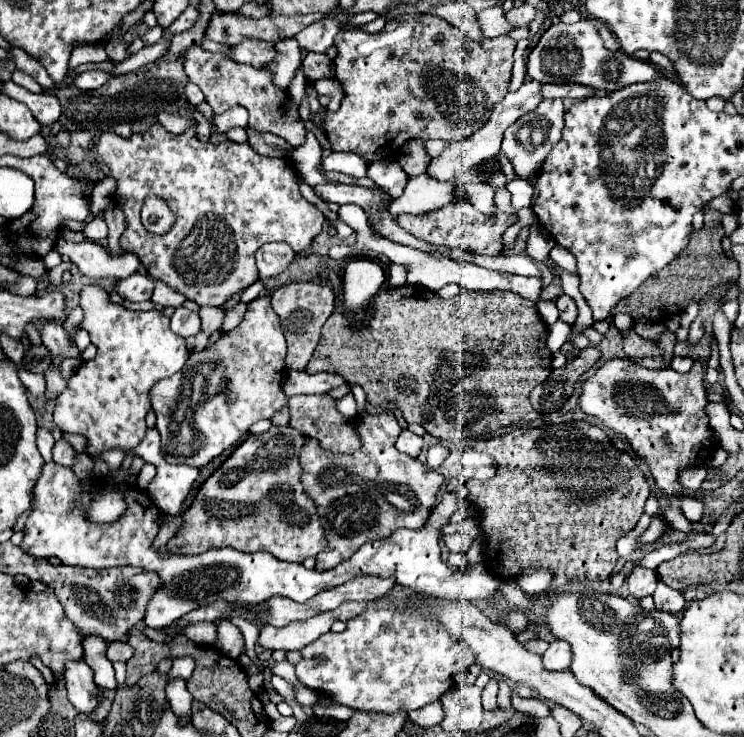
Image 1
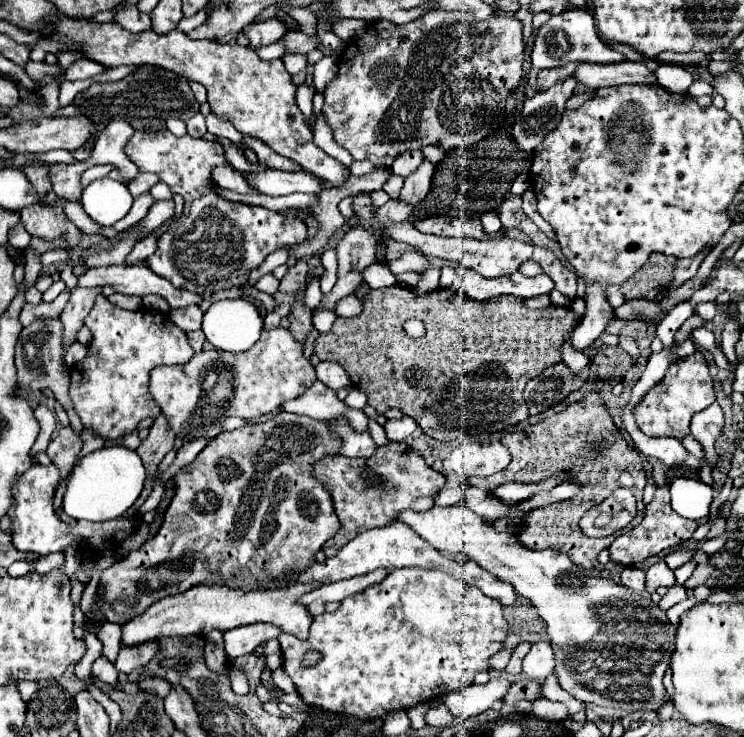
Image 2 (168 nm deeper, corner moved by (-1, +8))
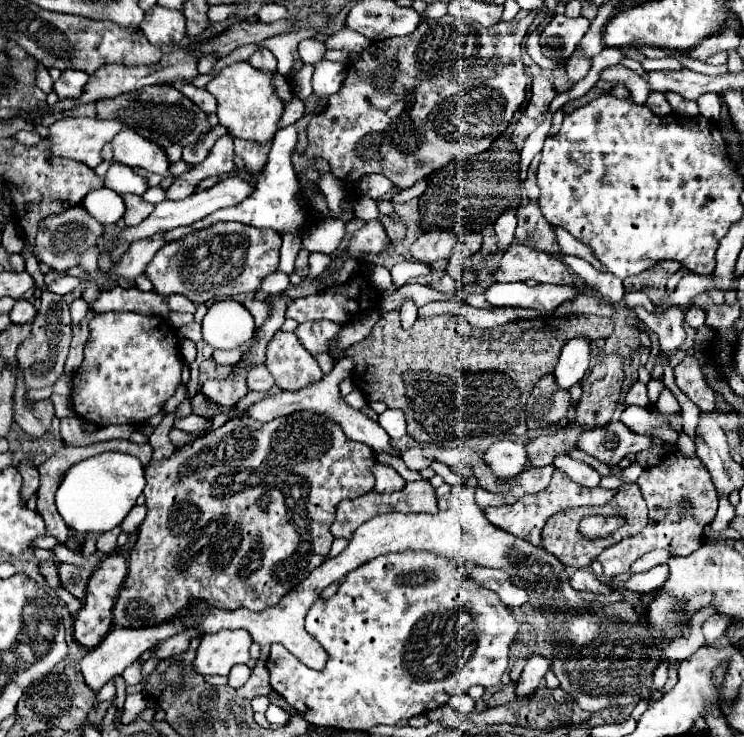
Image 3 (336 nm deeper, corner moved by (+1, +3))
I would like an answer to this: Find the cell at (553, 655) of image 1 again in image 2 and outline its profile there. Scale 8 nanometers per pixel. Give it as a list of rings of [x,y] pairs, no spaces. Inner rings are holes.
[[[535,642],[527,656],[523,658],[523,674],[533,680],[545,680],[553,674],[555,658],[549,642]]]

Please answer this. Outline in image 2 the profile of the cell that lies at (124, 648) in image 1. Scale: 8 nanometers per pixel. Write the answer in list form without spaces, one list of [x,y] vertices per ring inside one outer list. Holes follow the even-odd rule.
[[[157,642],[139,644],[139,648],[121,648],[119,650],[119,658],[115,662],[115,668],[121,674],[131,674],[133,670],[149,664],[151,658],[157,654],[157,650],[159,650]]]

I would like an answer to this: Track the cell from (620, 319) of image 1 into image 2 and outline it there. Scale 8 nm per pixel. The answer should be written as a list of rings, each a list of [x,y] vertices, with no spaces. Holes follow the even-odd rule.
[[[609,286],[607,288],[607,302],[611,304],[611,308],[617,308],[617,306],[621,306],[625,302],[625,296],[621,294],[619,286]]]

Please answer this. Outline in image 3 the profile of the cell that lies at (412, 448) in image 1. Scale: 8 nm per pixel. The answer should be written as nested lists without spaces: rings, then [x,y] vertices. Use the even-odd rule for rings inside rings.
[[[387,409],[379,421],[377,421],[391,439],[401,439],[407,435],[407,423],[405,423],[405,415],[397,409]]]

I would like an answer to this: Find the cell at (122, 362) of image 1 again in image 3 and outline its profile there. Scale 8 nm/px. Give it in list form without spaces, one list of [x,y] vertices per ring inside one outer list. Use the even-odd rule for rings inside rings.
[[[101,313],[89,321],[89,341],[85,345],[85,359],[73,375],[73,409],[85,421],[91,421],[99,427],[129,423],[143,425],[147,419],[157,415],[167,399],[175,393],[181,383],[183,357],[179,355],[179,339],[175,329],[163,317],[147,317],[139,313]]]

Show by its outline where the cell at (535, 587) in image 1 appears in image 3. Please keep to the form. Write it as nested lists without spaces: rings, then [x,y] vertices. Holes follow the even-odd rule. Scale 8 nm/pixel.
[[[467,483],[461,487],[461,491],[457,491],[453,495],[453,501],[449,505],[449,509],[445,511],[437,511],[437,513],[387,513],[387,515],[377,515],[371,521],[363,523],[351,537],[349,545],[345,547],[343,553],[339,553],[337,557],[331,557],[327,561],[323,561],[323,565],[319,565],[305,581],[301,581],[301,585],[293,587],[285,597],[281,597],[281,601],[277,605],[273,605],[273,609],[263,609],[263,611],[249,611],[249,609],[237,609],[237,611],[225,611],[225,609],[209,609],[209,605],[205,605],[203,601],[193,601],[193,609],[189,609],[189,617],[173,617],[173,621],[165,621],[161,625],[151,625],[145,629],[125,629],[125,627],[115,627],[103,641],[101,645],[97,645],[95,649],[91,649],[83,659],[81,659],[81,673],[85,677],[85,683],[93,689],[99,691],[107,681],[111,681],[111,677],[121,675],[137,657],[141,657],[145,651],[153,649],[159,641],[169,639],[173,635],[185,633],[185,631],[199,631],[201,635],[207,633],[217,633],[221,629],[247,629],[251,633],[251,637],[259,643],[259,645],[271,645],[271,643],[281,643],[285,649],[289,649],[293,655],[297,655],[299,661],[303,661],[307,667],[311,669],[323,669],[327,663],[327,653],[325,649],[305,631],[305,613],[311,609],[313,601],[319,599],[321,591],[335,583],[345,579],[345,575],[353,569],[357,569],[359,565],[365,565],[367,561],[379,557],[379,555],[387,555],[387,553],[403,553],[403,551],[425,551],[425,553],[437,553],[443,555],[455,563],[459,561],[471,561],[475,565],[481,567],[493,567],[493,569],[501,569],[505,573],[509,573],[513,585],[523,587],[529,595],[529,603],[533,609],[537,609],[545,621],[547,627],[551,629],[551,639],[553,639],[553,657],[551,657],[551,669],[555,673],[555,677],[561,681],[561,689],[565,689],[565,693],[569,693],[569,697],[573,697],[573,701],[579,703],[581,709],[589,711],[589,713],[597,713],[603,709],[611,709],[611,707],[625,707],[625,705],[637,705],[641,699],[649,699],[651,697],[651,685],[653,685],[653,675],[655,669],[659,667],[659,639],[657,633],[653,631],[653,627],[649,625],[649,621],[645,621],[645,615],[639,613],[633,605],[629,605],[625,601],[625,609],[617,611],[615,605],[615,613],[619,615],[605,615],[607,609],[601,607],[599,601],[587,601],[583,599],[583,593],[573,589],[569,583],[569,575],[565,571],[565,565],[551,553],[547,553],[541,547],[529,545],[525,539],[513,537],[511,533],[497,529],[495,525],[491,525],[485,519],[485,513],[481,511],[481,507],[475,503],[475,487],[473,483]]]

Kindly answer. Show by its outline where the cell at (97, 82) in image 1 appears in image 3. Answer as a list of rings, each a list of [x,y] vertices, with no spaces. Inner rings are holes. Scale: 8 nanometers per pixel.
[[[69,69],[69,71],[63,71],[61,77],[53,83],[53,89],[57,91],[59,97],[79,97],[83,93],[87,79],[89,79],[87,73]]]

